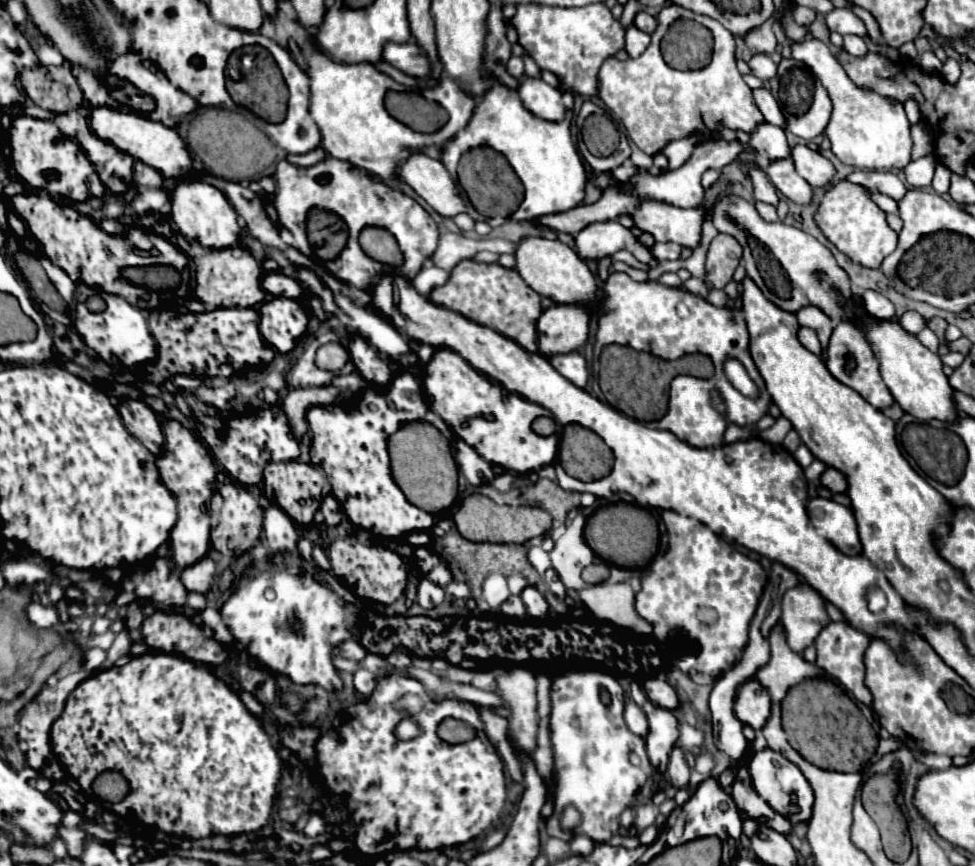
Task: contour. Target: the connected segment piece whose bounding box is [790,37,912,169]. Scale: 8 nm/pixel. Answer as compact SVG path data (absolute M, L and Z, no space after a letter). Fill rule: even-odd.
M808 37L804 41L792 41L790 55L794 61L804 63L830 93L834 111L824 135L832 143L832 153L842 163L856 169L904 169L910 163L910 123L900 103L890 103L890 99L878 99L878 95L870 95L870 91L854 87L836 57L830 53L828 45L820 39Z

